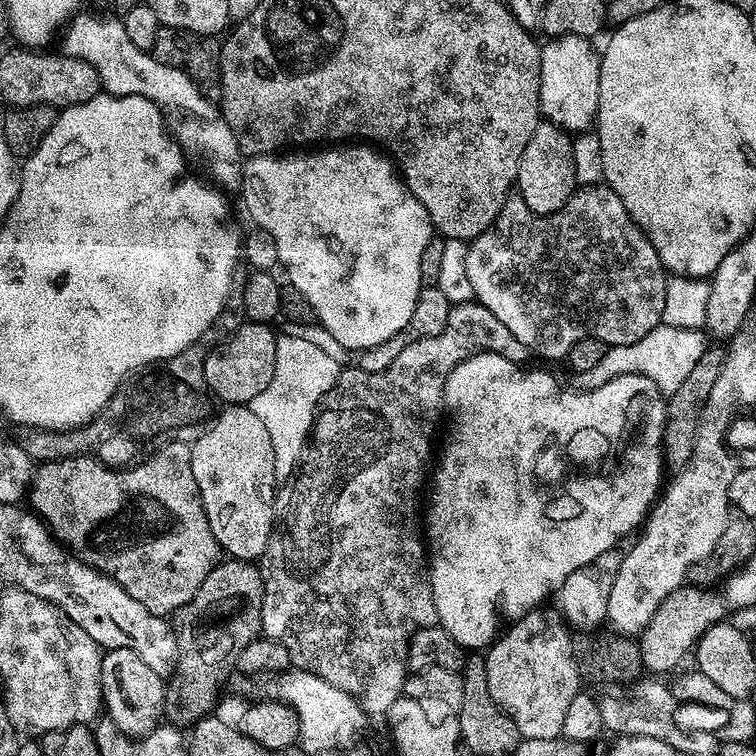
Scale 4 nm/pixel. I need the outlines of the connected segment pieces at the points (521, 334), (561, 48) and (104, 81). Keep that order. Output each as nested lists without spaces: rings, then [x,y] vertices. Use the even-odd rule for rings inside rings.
[[[603,183],[577,187],[571,198],[557,212],[545,216],[531,212],[519,195],[509,195],[496,216],[495,225],[487,228],[482,235],[468,244],[464,265],[466,278],[470,278],[475,303],[486,306],[486,310],[490,310],[490,314],[494,314],[494,318],[498,318],[498,322],[502,322],[502,326],[506,326],[506,330],[510,330],[510,334],[514,334],[514,338],[518,338],[518,342],[522,342],[522,346],[526,346],[533,357],[541,356],[544,360],[563,361],[568,355],[570,346],[586,338],[600,340],[606,346],[618,347],[638,342],[640,338],[646,337],[646,334],[662,323],[662,306],[666,306],[666,286],[670,279],[654,246],[646,238],[644,231],[632,221],[626,206],[622,206],[622,198],[618,198],[618,194],[614,194],[614,190]]]
[[[557,36],[542,47],[539,62],[539,104],[541,115],[561,131],[578,134],[595,121],[600,101],[600,59],[589,37]]]
[[[81,10],[68,21],[63,32],[59,37],[63,55],[90,62],[98,70],[100,87],[105,93],[144,96],[154,102],[160,107],[164,123],[189,161],[200,160],[201,166],[213,172],[225,189],[241,187],[242,153],[234,138],[234,130],[230,130],[219,107],[204,97],[205,89],[201,85],[193,82],[182,70],[158,62],[151,52],[138,50],[126,34],[123,19],[95,16],[92,12]]]

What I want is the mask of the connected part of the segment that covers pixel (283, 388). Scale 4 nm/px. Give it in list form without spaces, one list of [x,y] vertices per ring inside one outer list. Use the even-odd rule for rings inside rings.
[[[280,334],[276,337],[274,354],[274,378],[262,394],[248,403],[247,408],[266,425],[270,434],[270,446],[274,446],[274,470],[277,477],[285,478],[295,470],[299,454],[309,443],[310,433],[316,422],[320,401],[336,384],[341,374],[341,365],[328,359],[318,346],[306,342],[306,338]]]

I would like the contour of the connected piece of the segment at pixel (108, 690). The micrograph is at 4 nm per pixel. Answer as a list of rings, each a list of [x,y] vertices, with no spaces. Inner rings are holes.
[[[109,648],[103,653],[100,661],[102,706],[107,717],[127,736],[143,738],[161,723],[166,712],[164,684],[165,677],[154,674],[154,670],[150,670],[150,666],[146,666],[146,662],[142,662],[142,658],[134,654],[134,650]]]

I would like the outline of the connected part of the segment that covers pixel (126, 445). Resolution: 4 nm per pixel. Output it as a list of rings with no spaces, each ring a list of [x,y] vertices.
[[[226,310],[186,350],[174,354],[169,360],[163,361],[160,372],[160,381],[152,388],[151,367],[137,368],[127,380],[121,384],[119,390],[110,398],[110,402],[105,406],[103,412],[100,412],[94,422],[84,424],[81,428],[65,428],[57,430],[55,428],[26,428],[17,427],[14,433],[14,439],[18,446],[26,450],[26,454],[34,462],[43,462],[45,460],[61,460],[70,456],[90,455],[101,460],[103,464],[109,466],[131,466],[141,459],[149,451],[148,443],[152,446],[168,444],[171,440],[183,440],[191,442],[204,431],[206,425],[213,419],[212,404],[214,397],[208,390],[208,383],[204,377],[204,357],[209,351],[216,347],[228,337],[233,336],[240,329],[242,320],[232,313],[232,310]]]

